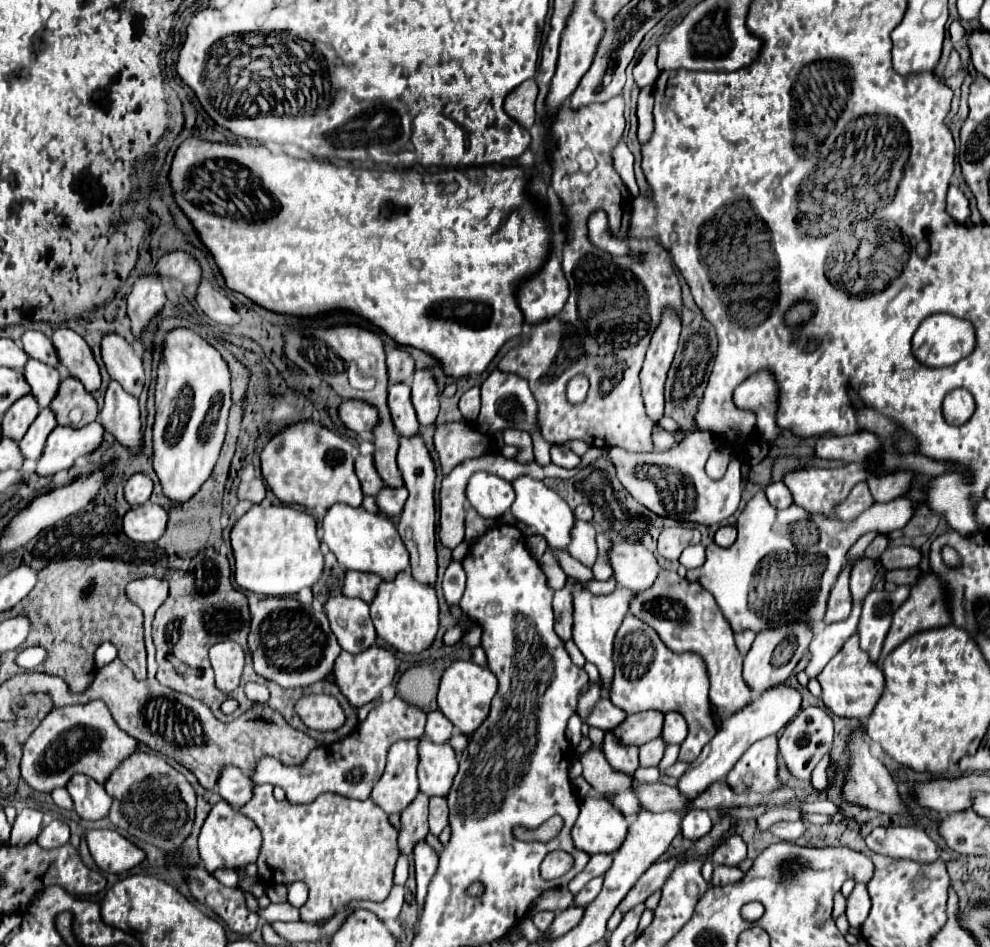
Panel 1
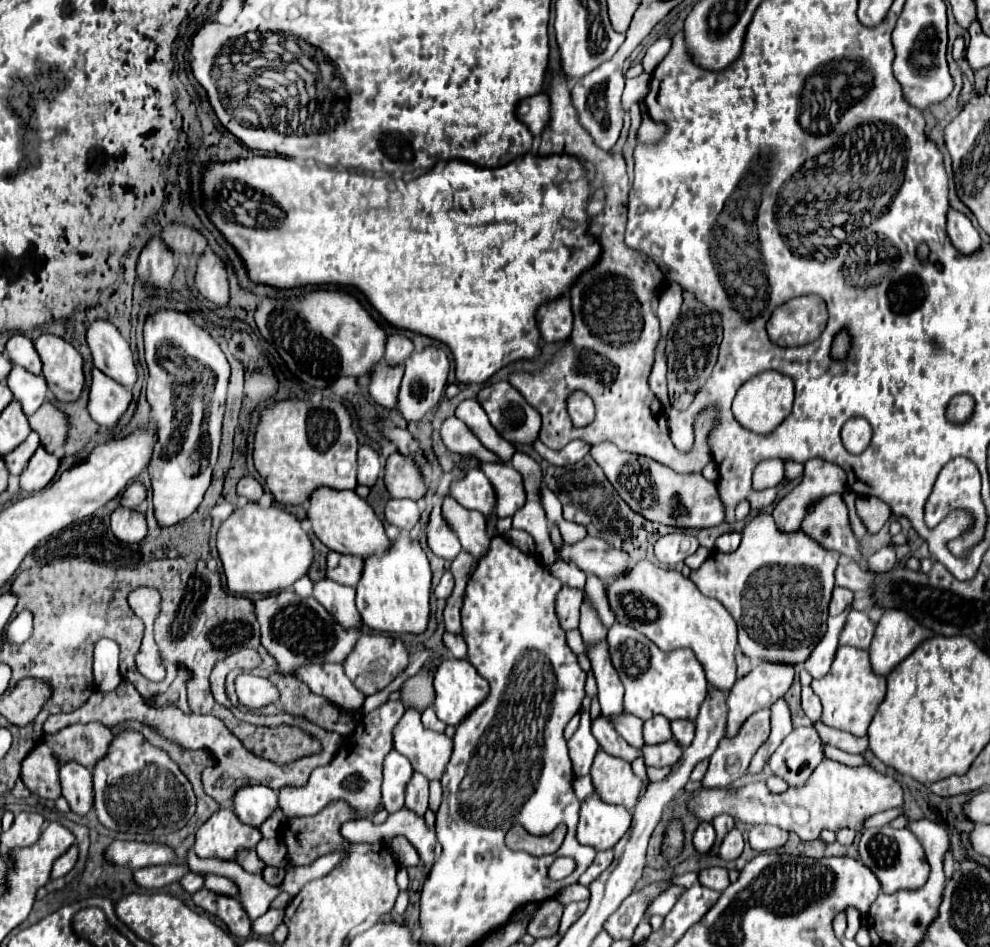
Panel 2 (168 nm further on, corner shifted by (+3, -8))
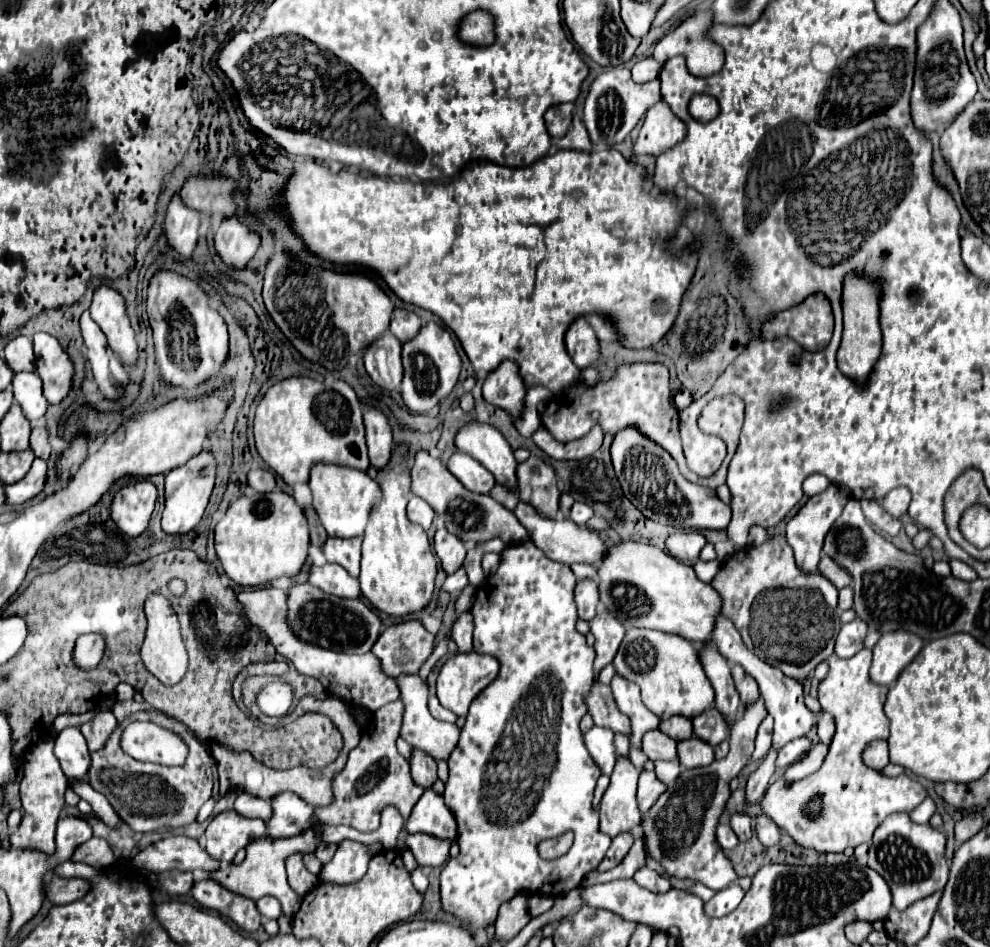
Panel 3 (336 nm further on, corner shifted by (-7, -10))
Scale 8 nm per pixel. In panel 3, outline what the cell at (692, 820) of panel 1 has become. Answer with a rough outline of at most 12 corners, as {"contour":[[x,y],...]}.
{"contour":[[720,823],[718,835],[720,847],[734,849],[738,835],[728,823]]}

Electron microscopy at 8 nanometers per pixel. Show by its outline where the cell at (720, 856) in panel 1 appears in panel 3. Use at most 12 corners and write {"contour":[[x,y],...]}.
{"contour":[[734,813],[730,825],[740,841],[752,837],[752,817]]}

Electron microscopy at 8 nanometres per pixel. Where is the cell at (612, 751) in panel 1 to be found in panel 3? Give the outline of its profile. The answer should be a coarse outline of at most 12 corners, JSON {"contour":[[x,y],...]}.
{"contour":[[594,681],[584,703],[598,727],[630,735],[610,685]]}

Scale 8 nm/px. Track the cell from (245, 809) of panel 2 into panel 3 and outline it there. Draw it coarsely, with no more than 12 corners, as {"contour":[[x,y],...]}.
{"contour":[[296,793],[272,799],[272,837],[302,835],[316,825],[314,807]]}

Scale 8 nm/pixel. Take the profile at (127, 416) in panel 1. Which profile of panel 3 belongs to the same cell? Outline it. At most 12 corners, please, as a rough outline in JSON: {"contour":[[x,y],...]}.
{"contour":[[86,309],[80,329],[94,381],[108,399],[120,397],[128,371]]}

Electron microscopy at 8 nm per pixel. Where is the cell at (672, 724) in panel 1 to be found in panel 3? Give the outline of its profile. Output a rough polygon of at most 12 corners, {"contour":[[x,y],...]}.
{"contour":[[718,709],[692,719],[694,735],[714,747],[730,733]]}

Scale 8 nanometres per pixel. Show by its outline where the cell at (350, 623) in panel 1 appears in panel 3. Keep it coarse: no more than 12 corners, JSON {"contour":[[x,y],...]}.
{"contour":[[336,563],[310,567],[308,583],[330,595],[360,595],[358,579]]}

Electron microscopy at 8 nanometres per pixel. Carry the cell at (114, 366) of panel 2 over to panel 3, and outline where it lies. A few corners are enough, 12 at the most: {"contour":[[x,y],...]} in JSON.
{"contour":[[108,285],[94,291],[92,319],[124,365],[138,343],[124,295]]}

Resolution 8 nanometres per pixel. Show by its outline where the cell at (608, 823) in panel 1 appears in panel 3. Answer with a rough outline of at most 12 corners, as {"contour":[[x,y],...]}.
{"contour":[[618,757],[598,807],[608,837],[640,825],[640,771]]}

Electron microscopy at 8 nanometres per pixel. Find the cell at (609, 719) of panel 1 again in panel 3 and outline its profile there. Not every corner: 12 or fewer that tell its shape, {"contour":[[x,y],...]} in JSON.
{"contour":[[662,731],[644,735],[644,753],[656,759],[678,761],[678,741]]}

